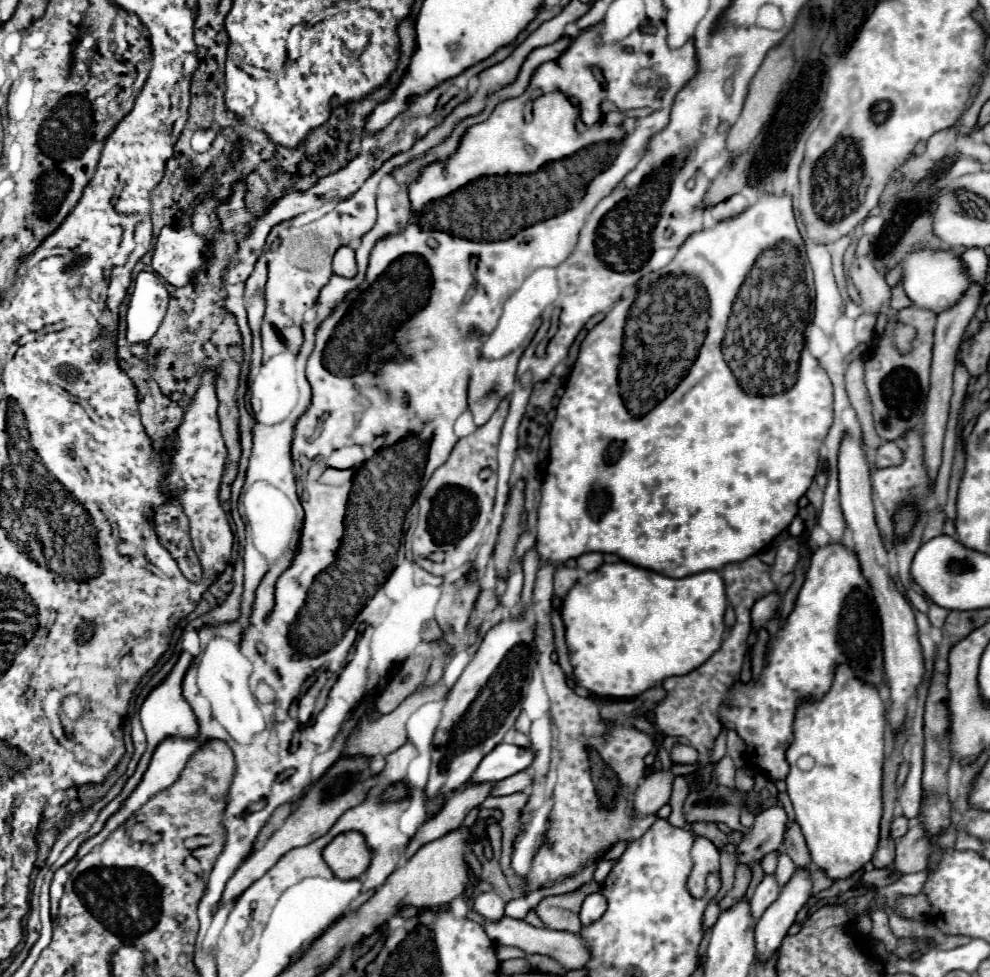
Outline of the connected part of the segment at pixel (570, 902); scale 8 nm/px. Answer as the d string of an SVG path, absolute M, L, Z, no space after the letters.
M588 883L588 885L582 885L580 889L576 889L572 893L566 893L566 895L544 897L534 911L548 929L580 933L580 929L582 929L580 917L578 917L580 905L588 893L594 893L598 889L600 887L596 883Z

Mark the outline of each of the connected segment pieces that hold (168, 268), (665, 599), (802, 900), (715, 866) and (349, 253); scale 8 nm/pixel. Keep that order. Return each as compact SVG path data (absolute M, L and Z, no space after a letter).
M188 223L180 229L166 226L154 247L152 269L168 283L184 287L190 283L190 275L202 267L206 253L208 247L204 239L198 237Z
M626 561L604 563L596 571L584 573L574 583L574 587L566 593L566 597L562 601L560 615L562 615L562 621L564 621L564 627L566 627L568 661L574 667L574 681L580 687L592 691L596 697L602 697L602 699L608 699L608 697L612 697L612 699L634 699L634 697L642 695L644 691L648 691L652 687L660 687L664 683L664 679L668 679L668 677L686 675L686 673L694 671L696 667L700 667L714 651L718 651L718 647L722 643L722 635L724 635L724 611L726 611L726 593L724 593L722 577L716 571L702 571L702 573L696 573L696 575L682 577L682 579L672 579L672 577L660 575L656 571L650 571L650 569L636 567L636 565L626 563Z
M798 867L792 879L782 887L780 897L766 909L766 913L756 923L756 957L768 959L778 951L782 939L786 937L796 913L812 897L812 869Z
M706 837L696 839L692 847L692 857L694 857L692 875L708 875L720 871L720 853Z
M348 245L338 247L338 251L334 253L334 261L332 261L334 273L336 275L346 275L346 277L354 277L356 275L356 259L354 259L354 249Z

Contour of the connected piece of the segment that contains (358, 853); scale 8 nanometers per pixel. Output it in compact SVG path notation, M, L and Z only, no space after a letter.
M348 831L334 837L322 851L324 861L338 879L356 879L370 865L370 849L360 833Z

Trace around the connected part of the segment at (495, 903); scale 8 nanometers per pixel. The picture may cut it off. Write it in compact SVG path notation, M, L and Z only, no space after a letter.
M484 891L474 899L474 909L486 919L500 919L504 915L504 905L506 903L494 891Z

